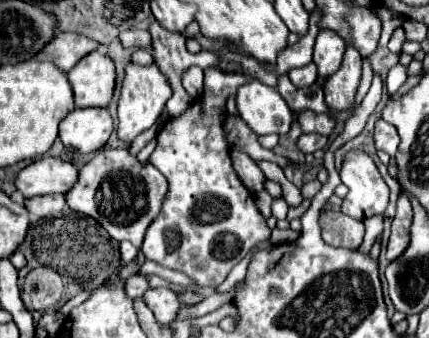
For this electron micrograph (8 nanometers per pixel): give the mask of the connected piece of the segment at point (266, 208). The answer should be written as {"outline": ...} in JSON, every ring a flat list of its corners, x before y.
{"outline":[[261,191,255,195,255,203,257,203,257,209,265,215,265,217,271,217,271,203,273,203,273,197,267,193,267,191]]}

